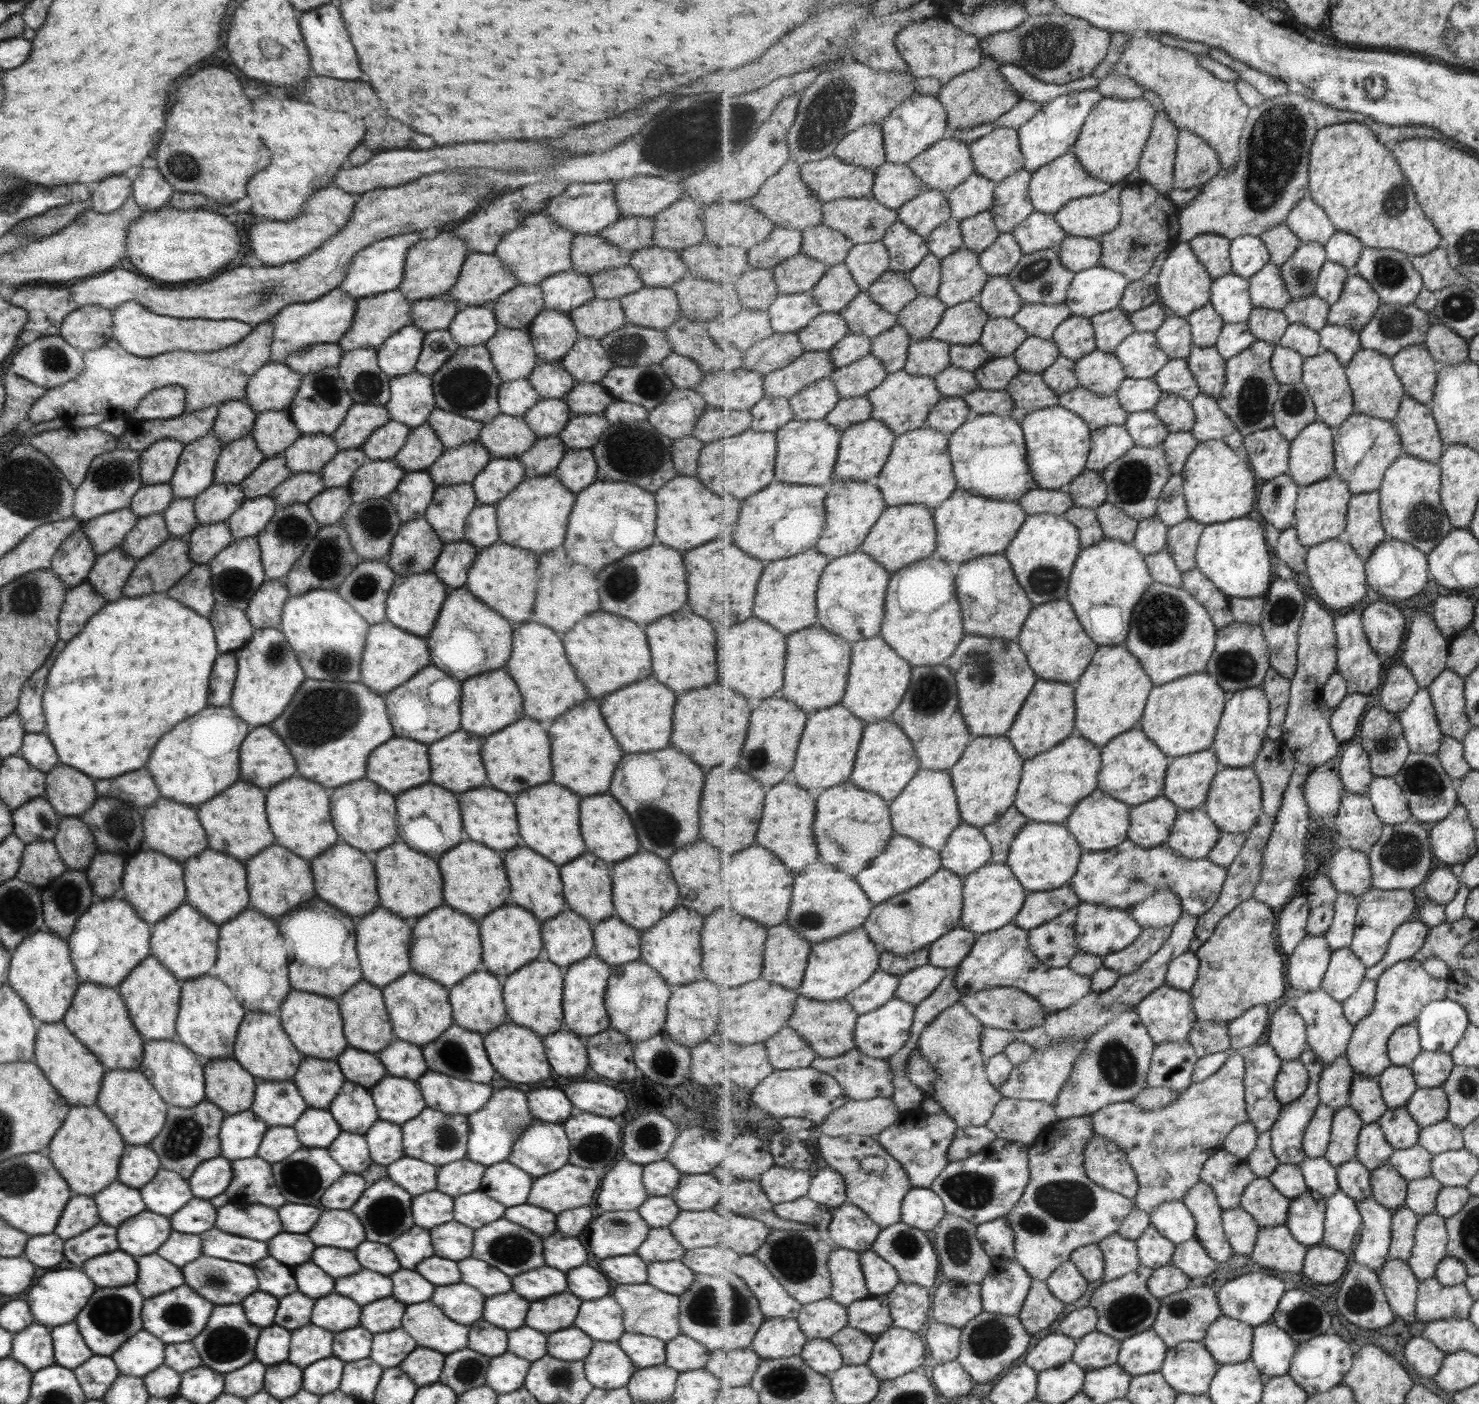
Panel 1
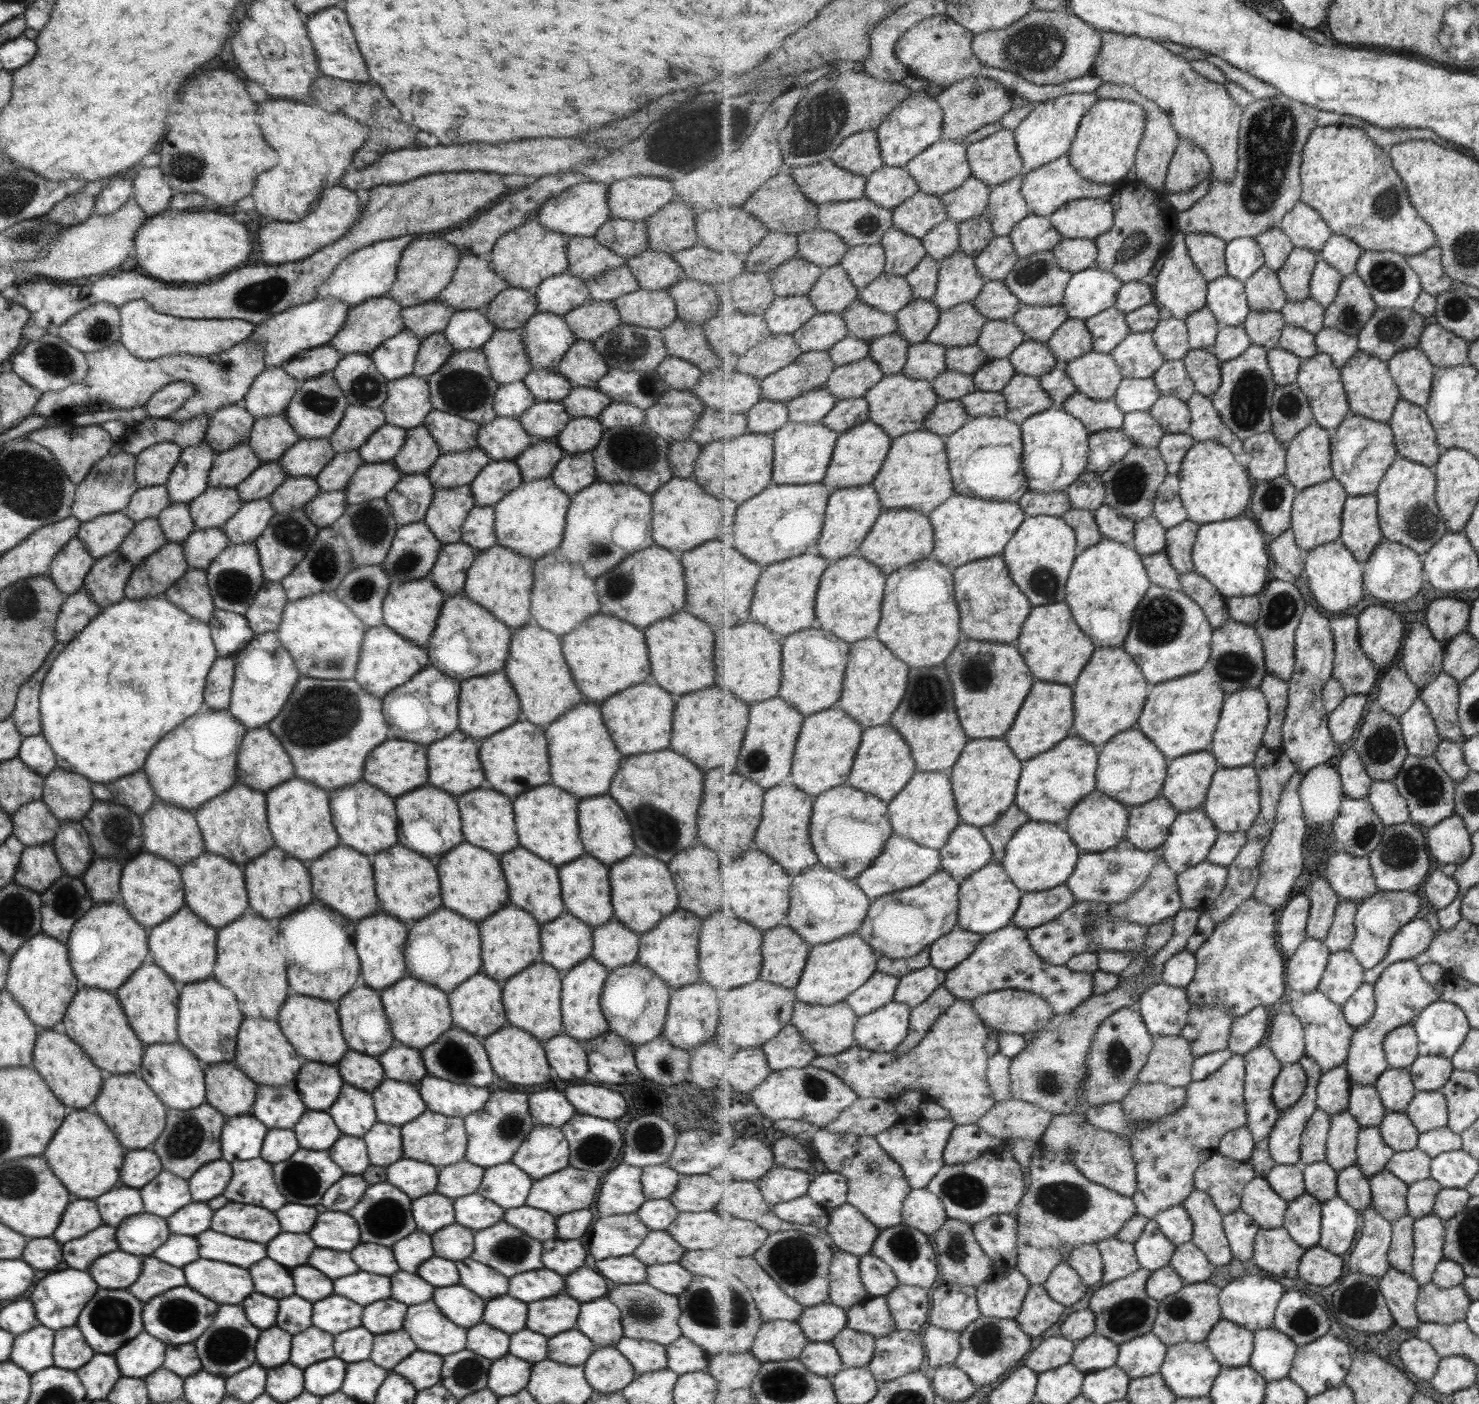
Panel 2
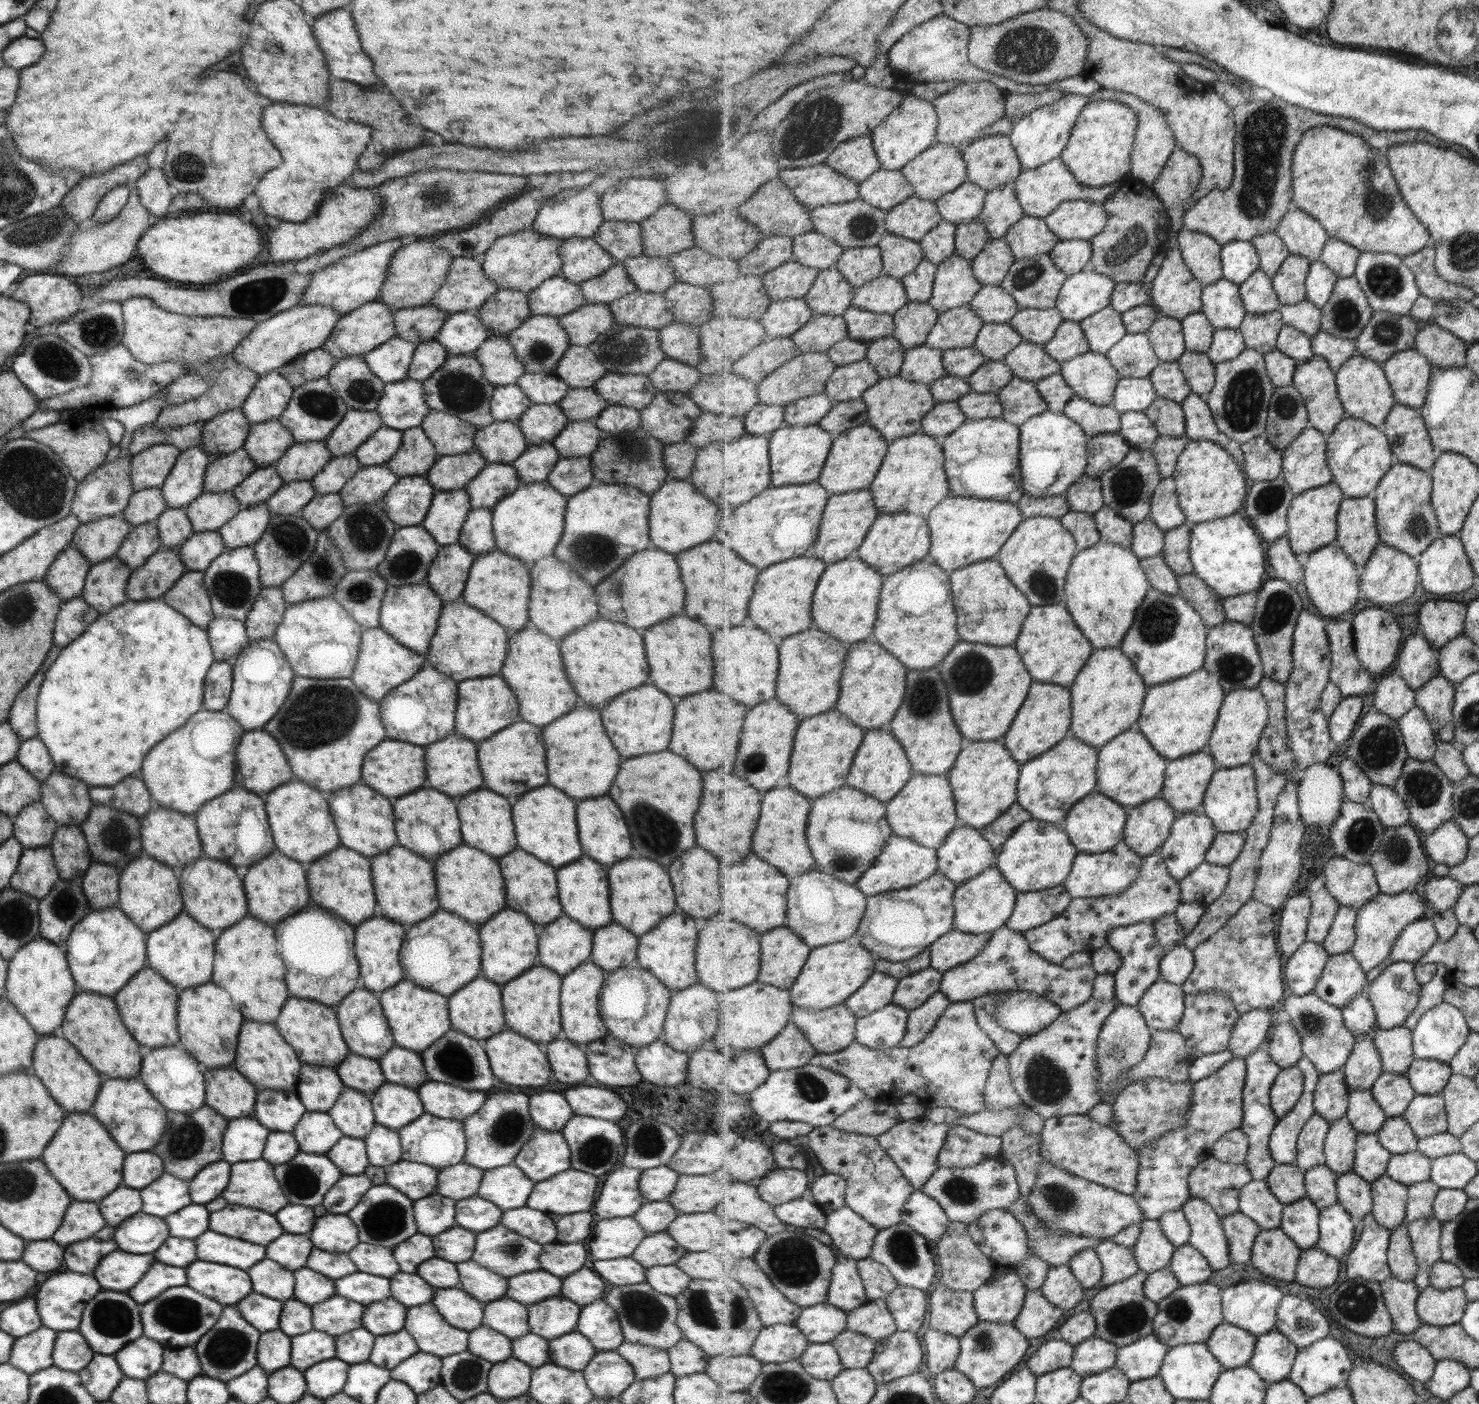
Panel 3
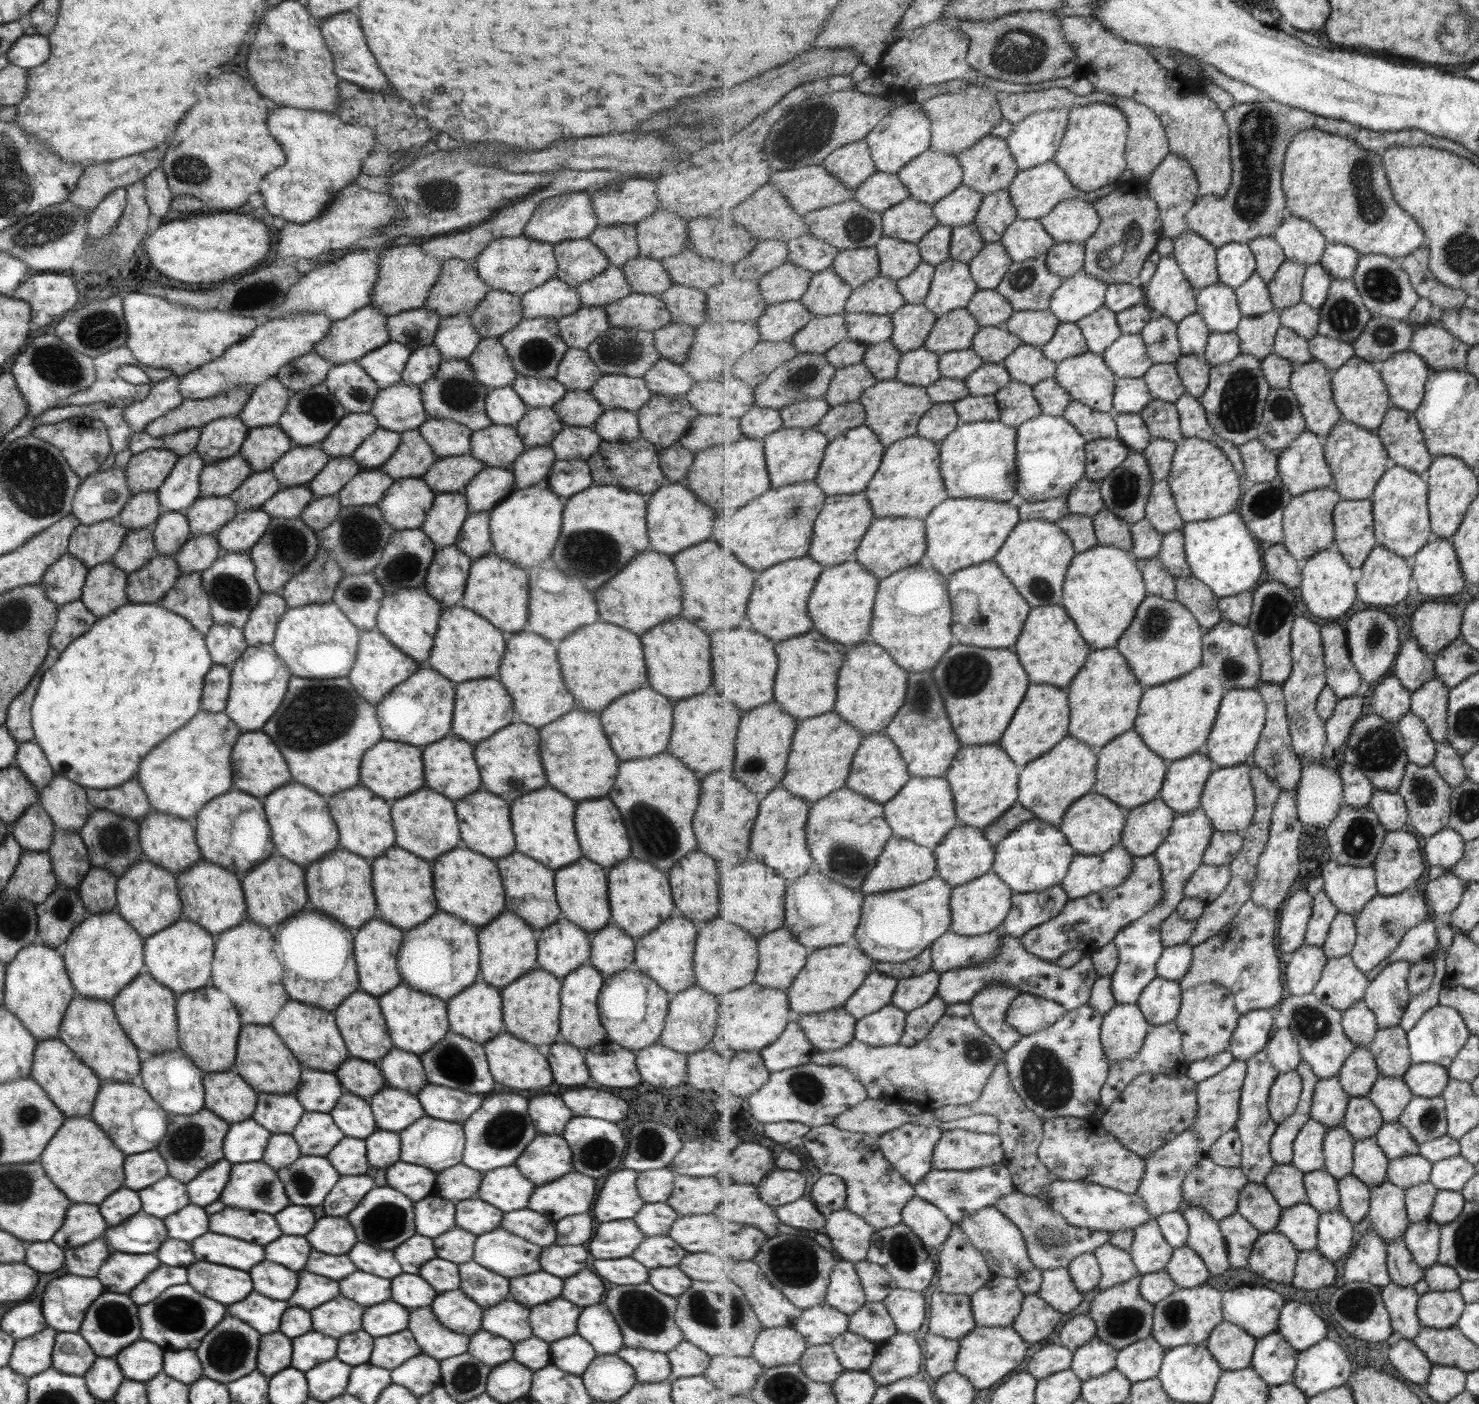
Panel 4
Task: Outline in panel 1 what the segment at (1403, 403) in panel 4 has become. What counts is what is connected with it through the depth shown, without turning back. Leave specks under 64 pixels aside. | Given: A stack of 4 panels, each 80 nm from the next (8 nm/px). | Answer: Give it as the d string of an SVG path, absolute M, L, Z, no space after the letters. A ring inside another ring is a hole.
M1426 343L1407 346L1391 359L1406 394L1419 402L1431 404L1437 389L1440 364L1433 358Z

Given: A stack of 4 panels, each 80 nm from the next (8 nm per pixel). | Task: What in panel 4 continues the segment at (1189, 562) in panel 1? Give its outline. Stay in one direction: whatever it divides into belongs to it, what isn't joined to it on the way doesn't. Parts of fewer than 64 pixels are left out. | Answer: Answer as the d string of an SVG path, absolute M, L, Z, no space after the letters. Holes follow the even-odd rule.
M1182 530L1166 533L1163 539L1162 552L1159 557L1165 563L1167 570L1176 579L1193 576L1188 558L1186 557L1186 539Z

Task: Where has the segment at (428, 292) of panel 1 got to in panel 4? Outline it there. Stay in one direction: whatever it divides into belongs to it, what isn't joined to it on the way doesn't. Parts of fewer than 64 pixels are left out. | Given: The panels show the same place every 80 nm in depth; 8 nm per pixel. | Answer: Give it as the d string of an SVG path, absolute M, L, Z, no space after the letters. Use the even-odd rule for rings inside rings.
M397 244L383 249L375 261L376 277L370 294L370 305L386 317L405 310L422 308L430 286L436 281L441 260L425 254L417 245Z

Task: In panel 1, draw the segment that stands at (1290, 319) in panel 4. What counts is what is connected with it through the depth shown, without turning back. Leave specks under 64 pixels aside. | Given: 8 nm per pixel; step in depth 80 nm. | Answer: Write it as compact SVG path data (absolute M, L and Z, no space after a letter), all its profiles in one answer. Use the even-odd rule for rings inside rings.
M1315 294L1291 300L1282 311L1286 314L1290 324L1306 324L1309 328L1320 331L1328 325L1330 308L1326 300Z

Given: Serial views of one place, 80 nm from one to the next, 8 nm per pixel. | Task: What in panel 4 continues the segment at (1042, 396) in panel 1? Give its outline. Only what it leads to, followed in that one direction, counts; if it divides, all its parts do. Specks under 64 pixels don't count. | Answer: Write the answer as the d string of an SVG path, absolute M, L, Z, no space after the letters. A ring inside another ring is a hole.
M1012 381L996 397L1002 407L1000 421L1007 426L1020 427L1024 422L1042 414L1042 406L1034 394L1034 387L1029 384Z

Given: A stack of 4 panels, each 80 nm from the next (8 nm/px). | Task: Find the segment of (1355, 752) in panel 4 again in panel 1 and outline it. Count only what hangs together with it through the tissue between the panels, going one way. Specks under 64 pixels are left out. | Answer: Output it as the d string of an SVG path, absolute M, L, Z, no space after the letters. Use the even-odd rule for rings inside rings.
M1379 705L1370 709L1362 721L1358 740L1369 753L1374 775L1394 777L1412 753L1399 715Z

